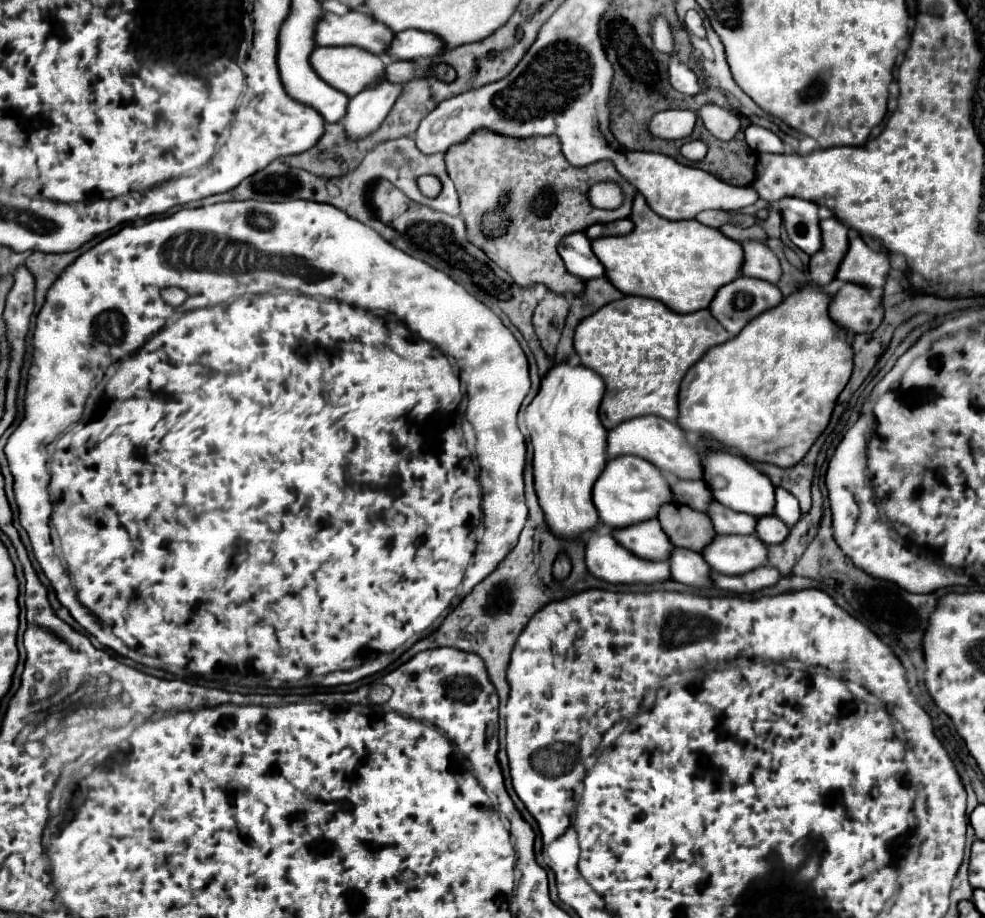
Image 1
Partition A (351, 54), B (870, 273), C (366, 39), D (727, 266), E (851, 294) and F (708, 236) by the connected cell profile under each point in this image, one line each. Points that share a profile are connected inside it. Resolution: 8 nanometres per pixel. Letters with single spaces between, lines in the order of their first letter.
A
B
C
D F
E

